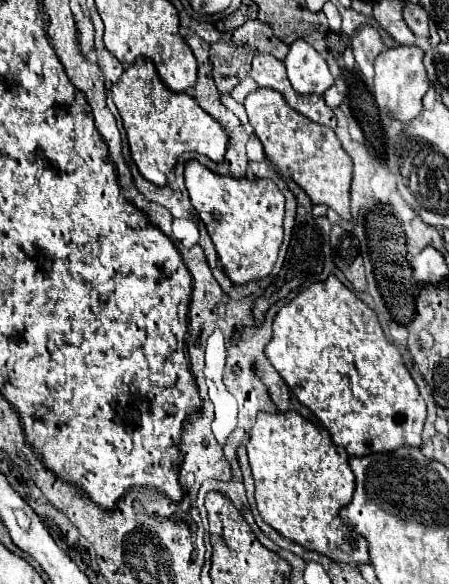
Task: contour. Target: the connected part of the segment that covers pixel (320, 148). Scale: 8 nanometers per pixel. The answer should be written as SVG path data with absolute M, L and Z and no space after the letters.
M257 89L245 99L247 117L255 135L263 143L267 159L281 171L283 177L293 179L313 201L337 211L339 217L351 219L349 187L351 187L351 157L341 147L335 131L293 111L287 101L273 89Z

